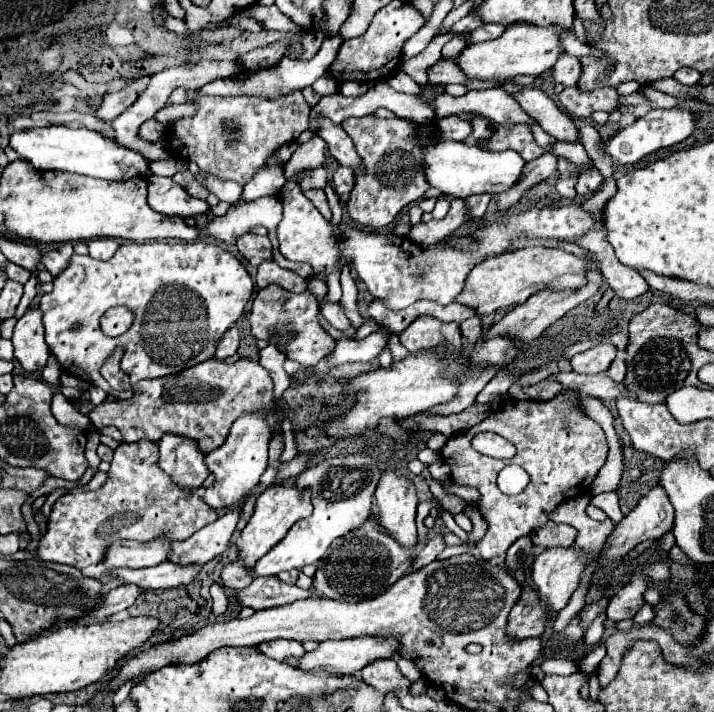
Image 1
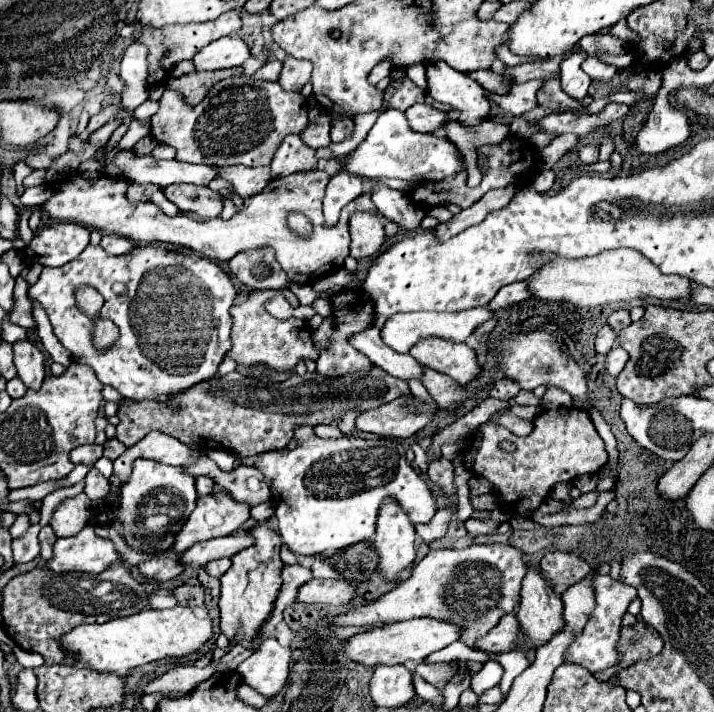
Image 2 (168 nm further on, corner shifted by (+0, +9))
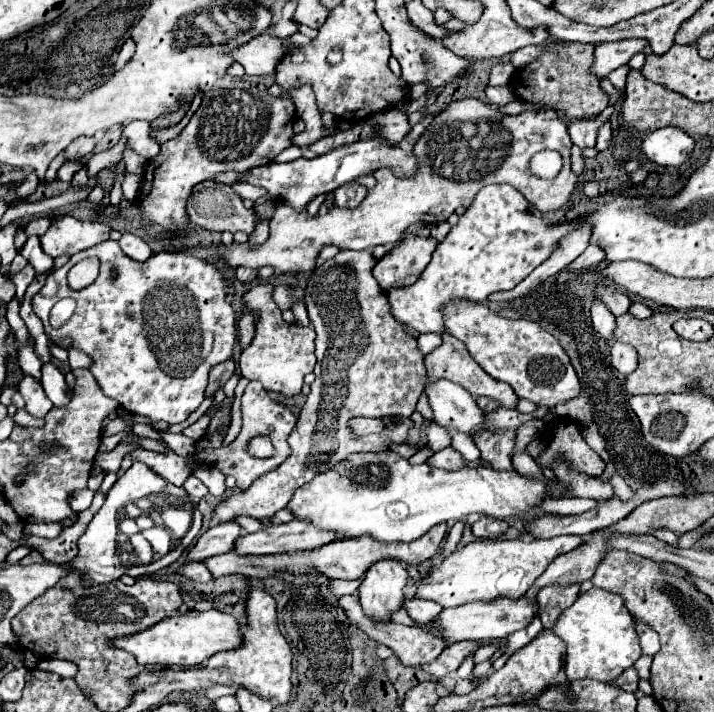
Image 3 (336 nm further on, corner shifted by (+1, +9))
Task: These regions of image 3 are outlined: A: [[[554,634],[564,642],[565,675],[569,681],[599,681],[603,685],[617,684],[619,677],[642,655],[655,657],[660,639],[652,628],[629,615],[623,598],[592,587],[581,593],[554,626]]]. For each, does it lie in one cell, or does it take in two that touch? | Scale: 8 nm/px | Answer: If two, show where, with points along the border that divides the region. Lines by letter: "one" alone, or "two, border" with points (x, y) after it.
A: two, border (634, 619), (633, 623), (638, 634), (642, 654)

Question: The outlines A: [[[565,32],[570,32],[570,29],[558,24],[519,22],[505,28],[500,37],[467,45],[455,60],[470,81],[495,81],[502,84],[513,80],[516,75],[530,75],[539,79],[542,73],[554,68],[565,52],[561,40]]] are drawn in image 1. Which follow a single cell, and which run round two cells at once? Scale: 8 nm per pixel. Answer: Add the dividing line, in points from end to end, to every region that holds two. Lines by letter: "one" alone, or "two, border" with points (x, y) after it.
A: one

